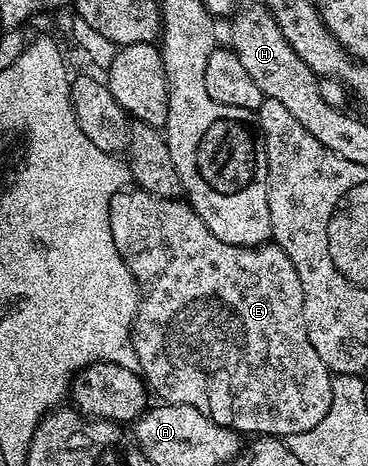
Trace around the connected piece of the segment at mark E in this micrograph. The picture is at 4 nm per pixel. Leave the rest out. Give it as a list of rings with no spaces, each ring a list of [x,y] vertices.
[[[139,190],[122,191],[112,196],[110,202],[110,234],[114,234],[114,246],[126,262],[130,274],[136,279],[140,291],[140,301],[136,317],[132,323],[132,345],[138,354],[140,372],[149,389],[160,395],[161,401],[169,404],[185,404],[194,406],[202,414],[206,414],[216,424],[234,428],[241,434],[256,432],[257,437],[274,436],[285,438],[303,431],[314,429],[326,412],[330,410],[331,384],[333,373],[328,371],[326,362],[318,358],[318,350],[310,346],[310,334],[306,334],[306,318],[304,317],[304,299],[302,298],[302,282],[298,282],[298,272],[290,258],[275,242],[259,244],[257,248],[239,248],[230,246],[214,234],[198,218],[191,204],[180,198],[163,200],[160,196],[152,196]]]

